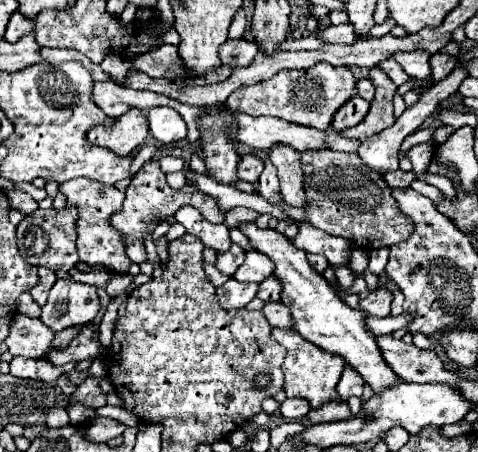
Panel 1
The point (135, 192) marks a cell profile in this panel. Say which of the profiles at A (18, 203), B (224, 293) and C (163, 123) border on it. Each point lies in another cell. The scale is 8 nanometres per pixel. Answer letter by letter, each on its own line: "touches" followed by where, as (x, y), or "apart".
A: apart
B: apart
C: apart

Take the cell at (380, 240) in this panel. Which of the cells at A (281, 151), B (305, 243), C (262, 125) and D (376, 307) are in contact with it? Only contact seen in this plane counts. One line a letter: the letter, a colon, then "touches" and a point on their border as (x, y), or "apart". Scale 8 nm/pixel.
A: touches (303, 180)
B: touches (327, 232)
C: touches (313, 149)
D: apart

